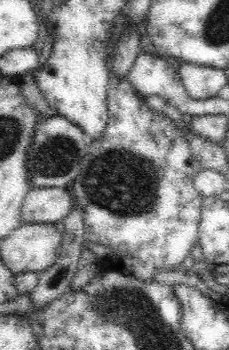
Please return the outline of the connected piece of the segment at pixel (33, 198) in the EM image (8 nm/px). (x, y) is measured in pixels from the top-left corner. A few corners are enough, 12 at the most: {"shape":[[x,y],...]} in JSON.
{"shape":[[70,188],[31,189],[23,223],[60,223],[75,208]]}

